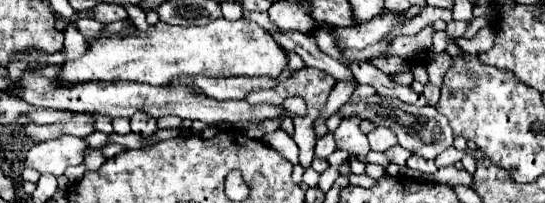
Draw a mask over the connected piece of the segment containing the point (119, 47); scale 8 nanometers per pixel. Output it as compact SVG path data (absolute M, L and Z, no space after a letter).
M214 19L204 27L176 27L158 21L148 31L134 31L128 37L110 35L94 41L80 61L62 65L60 83L76 85L86 81L136 81L148 85L168 85L182 75L204 77L270 77L276 79L288 67L288 53L272 39L272 35L248 21Z

